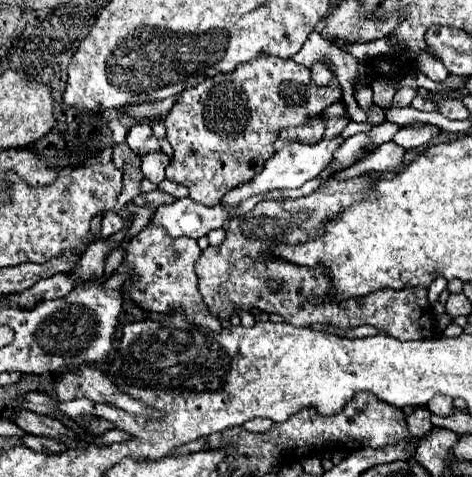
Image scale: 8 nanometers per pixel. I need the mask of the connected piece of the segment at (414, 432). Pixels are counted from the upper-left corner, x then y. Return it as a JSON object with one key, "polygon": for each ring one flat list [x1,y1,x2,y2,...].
{"polygon":[[417,407,417,409,413,409,411,415,407,415,407,429,409,429,411,437,421,437,423,433,427,433,431,429,429,417,431,417,431,413,425,407]]}

